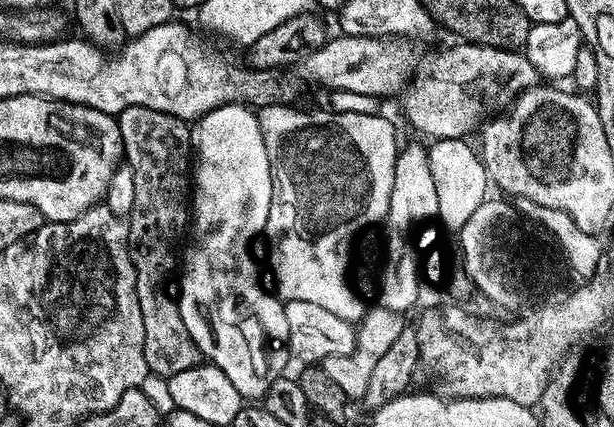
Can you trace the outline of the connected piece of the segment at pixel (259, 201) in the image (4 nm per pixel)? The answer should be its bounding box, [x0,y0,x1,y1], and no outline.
[178,103,290,399]

